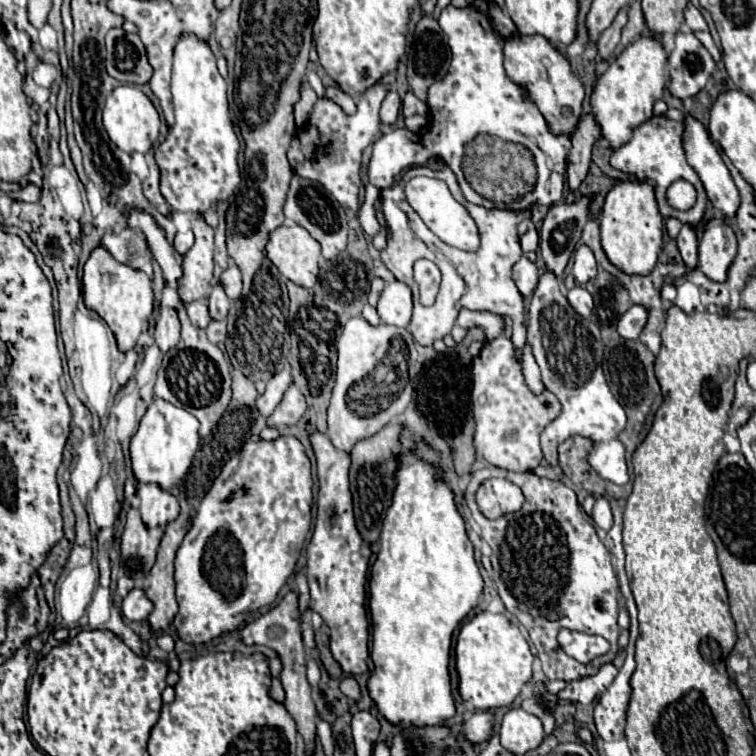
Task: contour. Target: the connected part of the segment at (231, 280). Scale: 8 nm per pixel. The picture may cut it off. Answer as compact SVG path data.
M230 265L228 269L224 269L224 273L220 275L220 283L226 289L226 295L230 301L236 301L240 297L242 291L242 277L236 265Z

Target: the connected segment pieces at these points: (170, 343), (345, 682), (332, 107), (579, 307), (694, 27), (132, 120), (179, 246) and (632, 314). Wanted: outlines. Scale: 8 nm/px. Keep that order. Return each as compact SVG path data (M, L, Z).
M162 307L160 317L156 321L154 341L162 351L172 349L180 339L180 321L174 307Z
M344 677L344 679L340 681L340 691L342 691L346 697L354 699L354 701L360 699L360 687L358 687L358 683L356 683L354 677Z
M390 71L390 75L384 75L370 91L364 91L358 99L358 113L348 117L342 113L342 109L336 109L336 103L330 99L318 99L312 117L304 129L298 129L292 147L288 151L290 165L300 177L320 181L334 197L336 201L344 207L348 217L354 217L360 207L358 191L360 191L360 161L362 161L362 149L370 145L378 131L380 131L380 103L390 91L392 83L396 81L396 71Z
M576 285L574 289L570 289L568 291L568 301L570 301L570 305L576 309L576 313L578 315L582 315L582 317L590 317L594 312L594 299L584 287L580 287L580 285Z
M686 5L686 9L684 9L684 19L686 19L686 27L690 29L690 31L708 31L708 25L706 25L706 21L704 21L704 17L702 17L702 13L700 13L700 9L696 9L694 5Z
M120 85L106 99L104 129L110 137L110 141L118 149L122 149L126 153L144 153L146 155L152 149L152 145L158 141L160 115L156 111L156 107L150 103L150 99L136 85Z
M178 231L174 237L174 249L184 255L194 245L194 233L192 231Z
M632 305L618 321L618 333L624 339L638 339L648 321L648 309L644 305Z

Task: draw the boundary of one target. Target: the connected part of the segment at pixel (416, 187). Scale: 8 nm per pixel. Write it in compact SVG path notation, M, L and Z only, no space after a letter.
M414 177L410 183L406 183L406 199L412 205L412 209L420 215L420 219L426 223L426 227L440 237L446 245L464 249L464 251L476 251L480 245L478 229L474 219L470 219L468 211L464 205L456 203L456 199L450 195L448 187L440 179L430 179L430 177Z

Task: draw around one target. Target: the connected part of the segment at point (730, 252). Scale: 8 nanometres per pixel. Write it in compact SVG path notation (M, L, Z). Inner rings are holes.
M714 219L706 225L702 239L698 243L698 269L712 281L724 283L728 269L736 257L736 237L734 229L724 219Z

